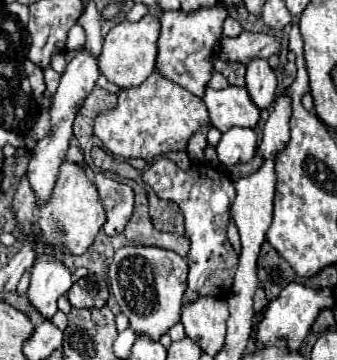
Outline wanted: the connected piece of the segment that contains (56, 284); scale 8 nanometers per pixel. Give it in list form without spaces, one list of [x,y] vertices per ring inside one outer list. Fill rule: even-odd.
[[[42,253],[36,257],[32,267],[28,299],[46,319],[50,319],[58,311],[58,297],[68,293],[72,283],[72,273],[66,269],[66,265],[56,255]]]

